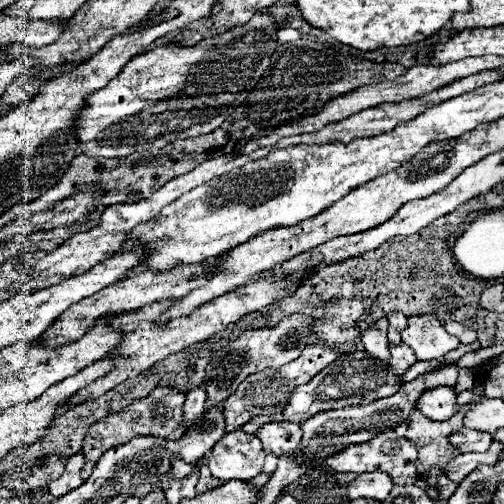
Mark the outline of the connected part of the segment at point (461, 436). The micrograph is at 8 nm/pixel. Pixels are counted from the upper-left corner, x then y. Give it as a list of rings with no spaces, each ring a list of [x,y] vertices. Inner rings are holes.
[[[468,427],[454,431],[450,437],[450,443],[454,447],[458,447],[460,453],[470,453],[470,451],[482,451],[484,453],[492,445],[492,441],[494,441],[492,435],[476,431],[476,429],[468,429]]]

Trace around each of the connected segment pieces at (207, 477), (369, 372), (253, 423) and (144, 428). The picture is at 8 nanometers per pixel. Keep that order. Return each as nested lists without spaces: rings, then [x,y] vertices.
[[[202,465],[200,467],[200,479],[196,483],[196,493],[206,493],[206,491],[212,491],[216,487],[220,487],[222,481],[216,481],[210,471],[208,471],[208,465]]]
[[[364,351],[344,353],[336,361],[332,361],[328,367],[324,367],[316,377],[312,377],[308,383],[298,387],[298,415],[294,415],[294,423],[302,425],[312,415],[328,409],[340,409],[356,403],[370,403],[380,397],[390,397],[400,389],[400,377],[396,377],[390,369],[390,365],[384,365],[382,361],[376,361],[374,357],[368,357]]]
[[[254,417],[254,419],[250,419],[246,425],[242,425],[240,429],[242,431],[246,431],[246,433],[258,433],[258,429],[262,427],[262,425],[266,425],[268,421],[272,421],[272,417]]]
[[[158,389],[156,393],[150,393],[148,399],[134,401],[124,411],[120,411],[112,417],[106,417],[104,421],[98,421],[96,425],[92,425],[84,437],[84,447],[82,447],[84,467],[82,467],[80,477],[86,481],[94,469],[96,461],[100,459],[100,455],[104,451],[108,451],[114,445],[122,445],[136,435],[154,435],[154,437],[174,439],[174,441],[180,439],[180,433],[184,433],[184,429],[180,429],[182,405],[184,405],[184,393],[176,393],[172,389]]]

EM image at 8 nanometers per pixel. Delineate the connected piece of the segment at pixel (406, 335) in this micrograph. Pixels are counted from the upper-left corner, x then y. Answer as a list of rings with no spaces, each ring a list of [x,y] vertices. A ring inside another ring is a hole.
[[[430,315],[410,317],[408,327],[402,331],[402,341],[412,347],[418,361],[442,359],[448,351],[460,345],[458,337],[452,337],[444,325]]]

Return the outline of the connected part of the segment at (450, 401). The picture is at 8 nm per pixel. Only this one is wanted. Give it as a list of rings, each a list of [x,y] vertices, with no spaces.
[[[440,387],[440,389],[430,389],[420,397],[420,403],[416,409],[426,413],[434,421],[448,421],[456,411],[456,391],[452,387]]]

